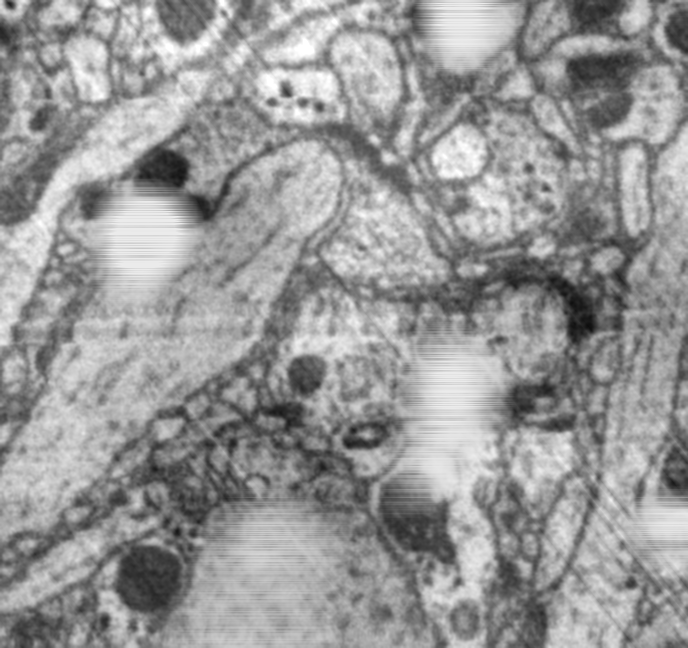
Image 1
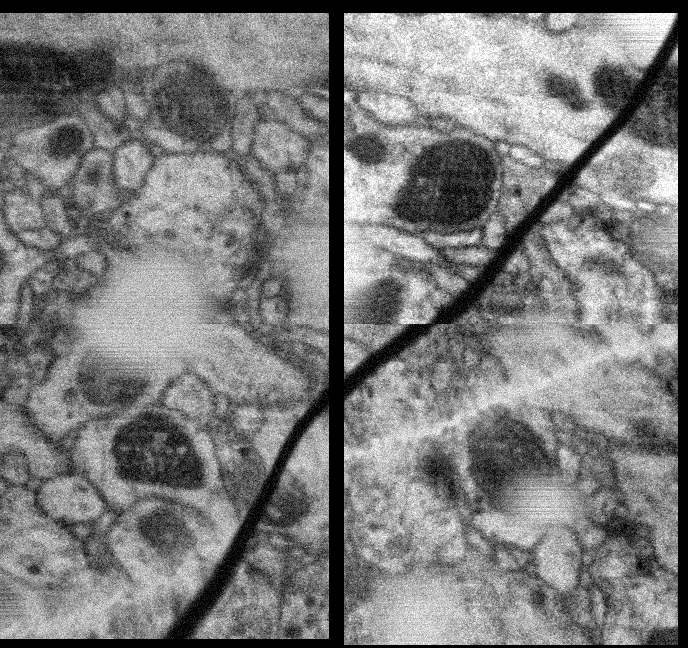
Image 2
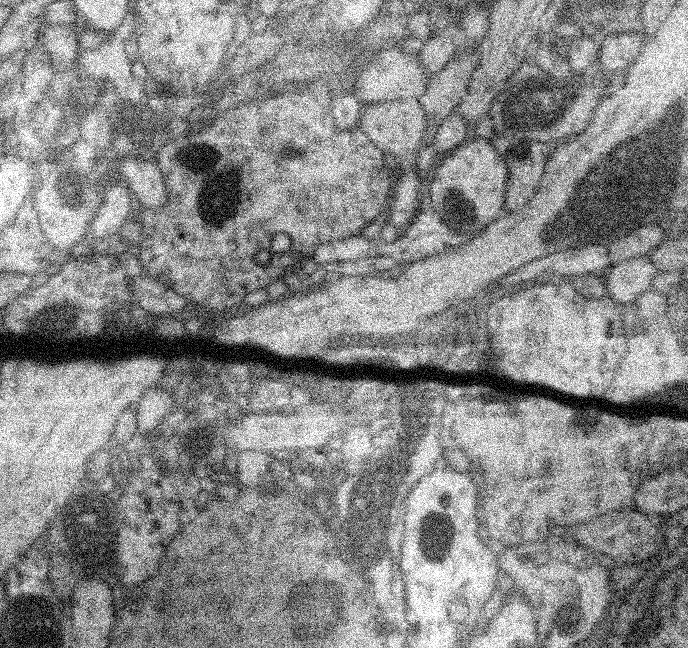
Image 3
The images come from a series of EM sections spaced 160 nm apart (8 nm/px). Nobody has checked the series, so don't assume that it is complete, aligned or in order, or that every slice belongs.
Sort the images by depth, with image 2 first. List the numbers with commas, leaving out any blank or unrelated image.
2, 3, 1

